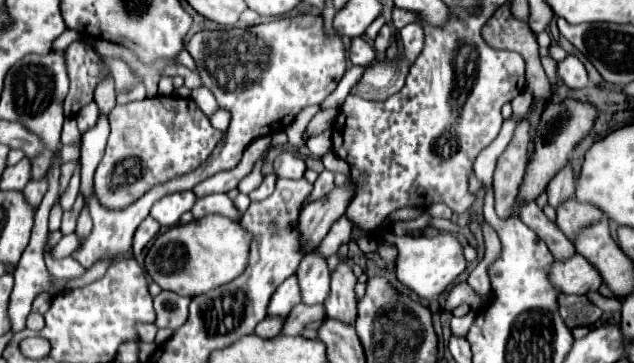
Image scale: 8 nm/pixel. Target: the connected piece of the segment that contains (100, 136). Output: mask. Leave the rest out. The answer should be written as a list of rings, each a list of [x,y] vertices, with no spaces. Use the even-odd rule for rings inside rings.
[[[102,112],[98,116],[98,122],[82,134],[82,154],[80,154],[82,184],[80,184],[80,192],[86,196],[86,204],[88,204],[88,198],[92,194],[92,176],[94,176],[94,170],[104,154],[108,134],[110,134],[108,116]]]

